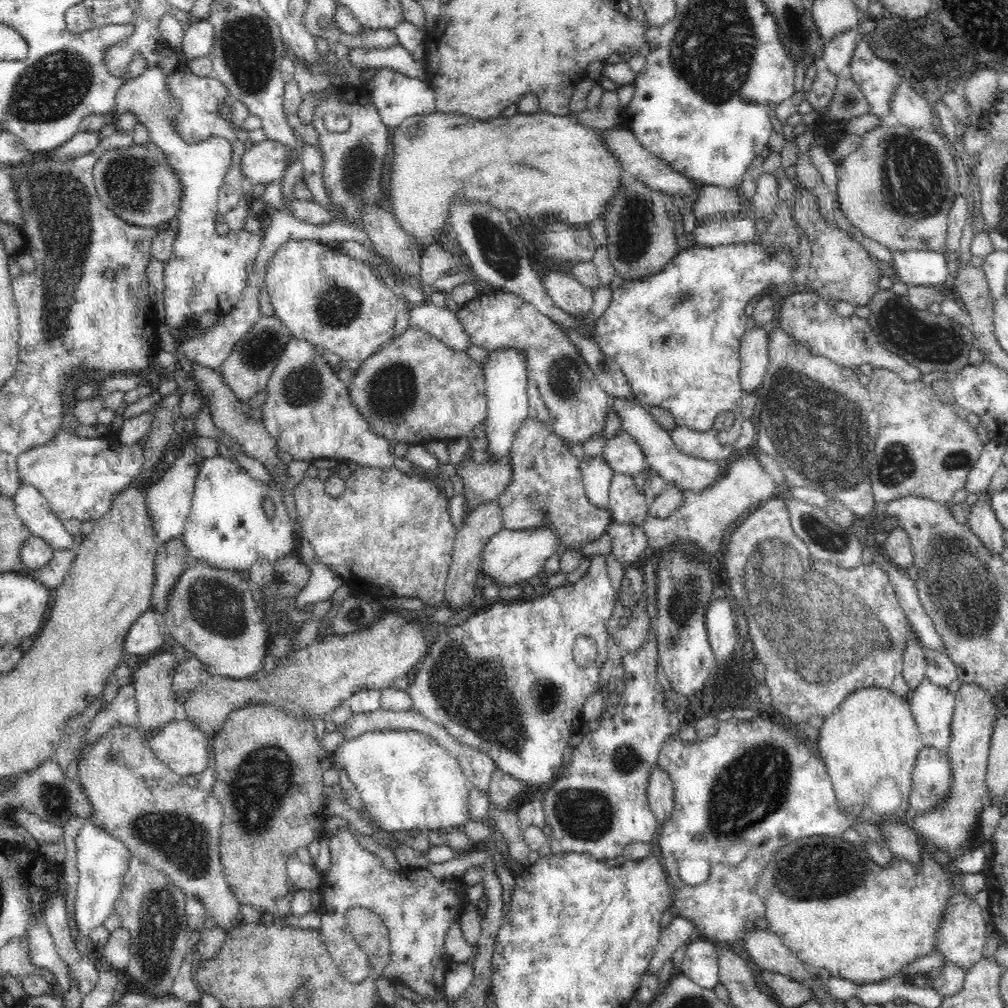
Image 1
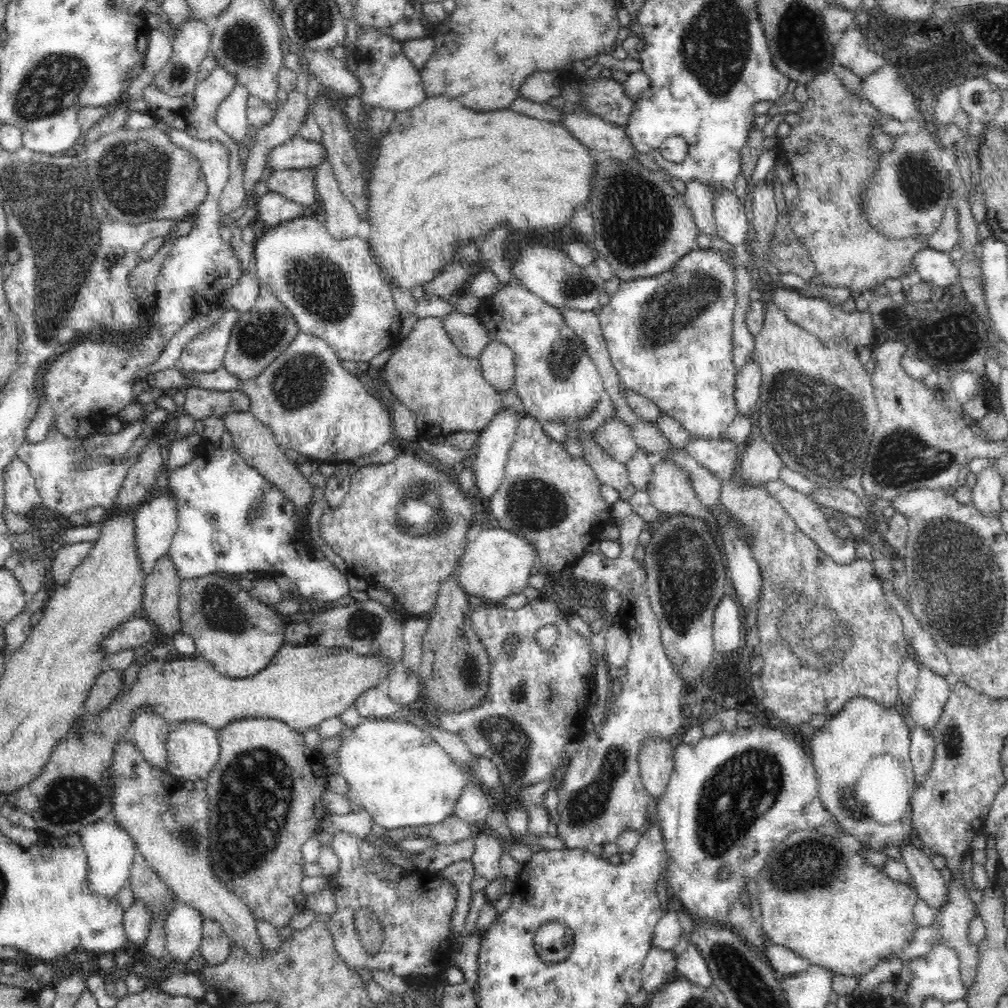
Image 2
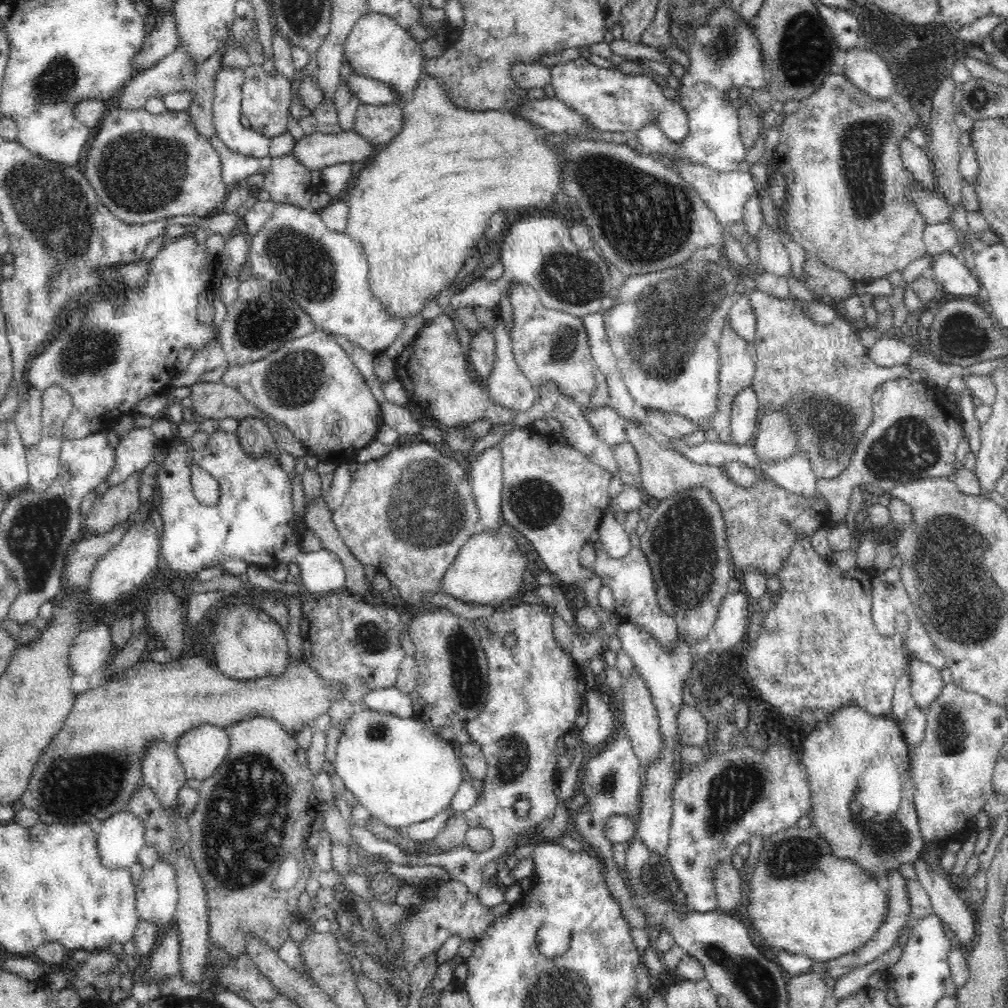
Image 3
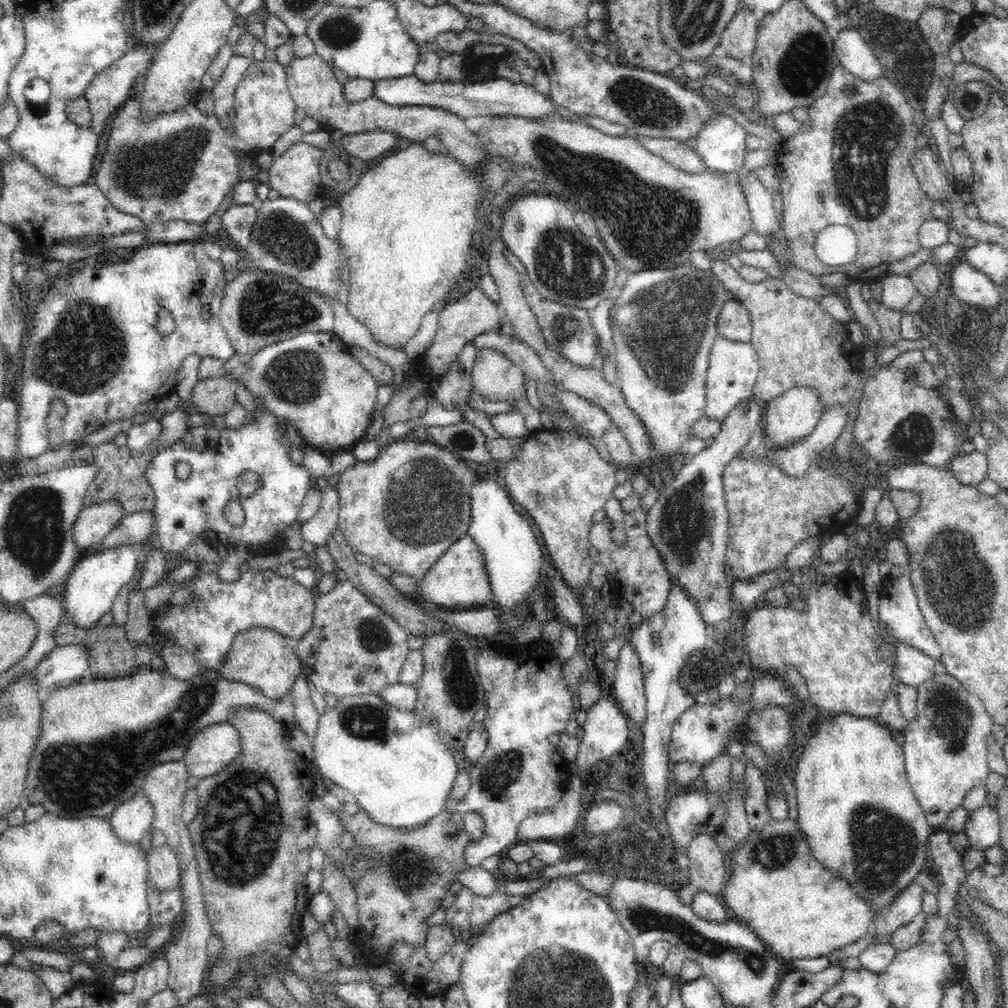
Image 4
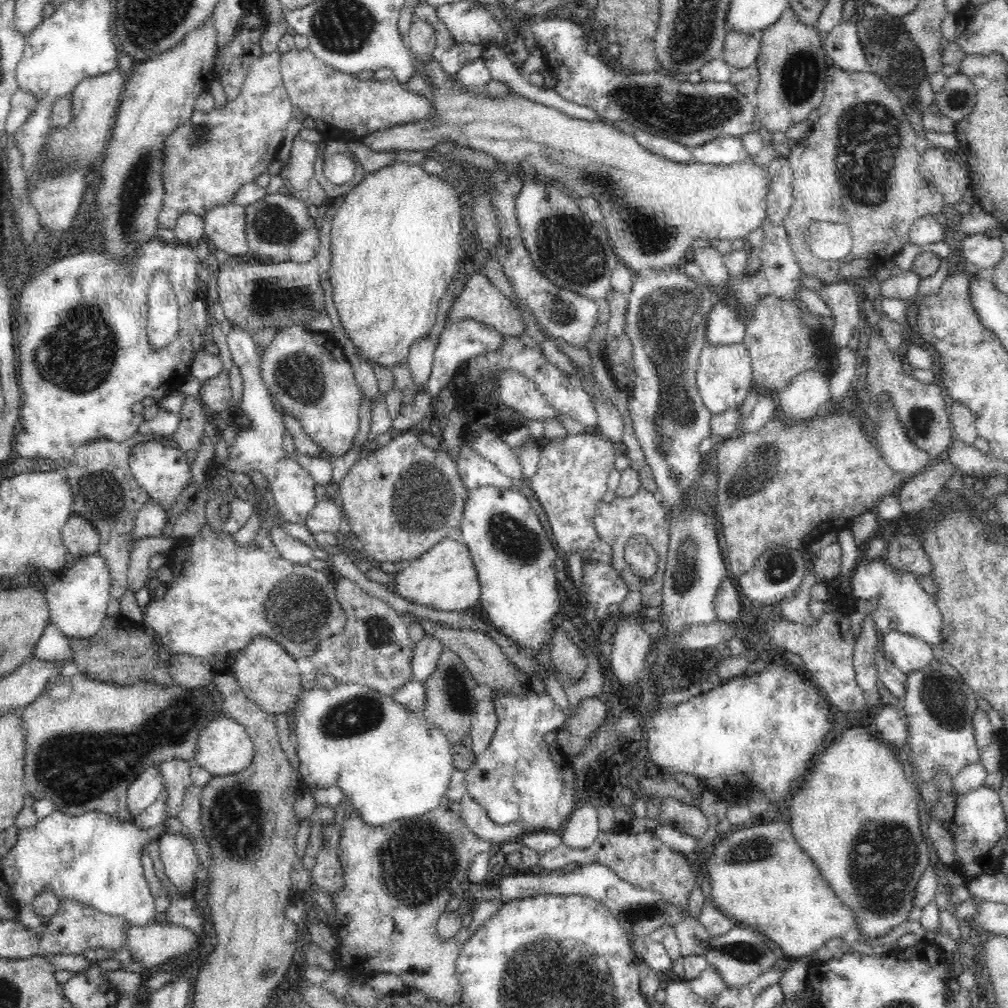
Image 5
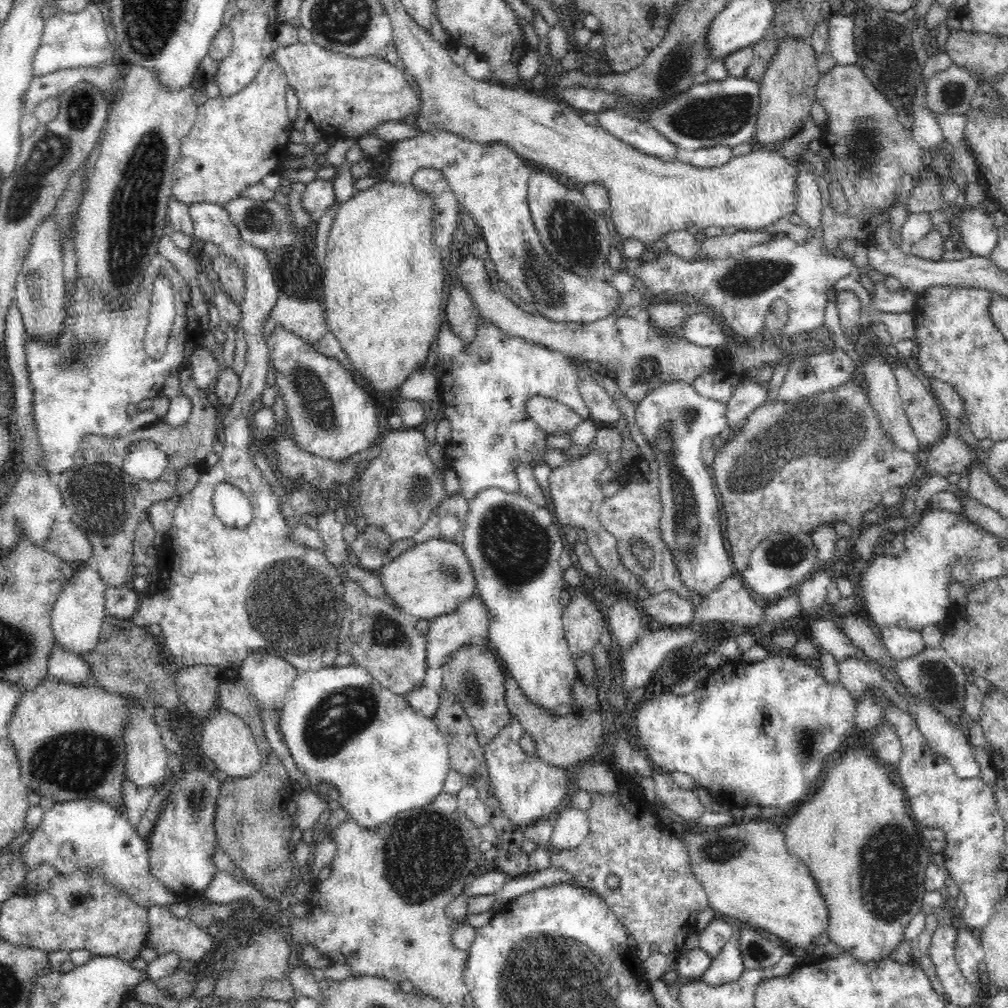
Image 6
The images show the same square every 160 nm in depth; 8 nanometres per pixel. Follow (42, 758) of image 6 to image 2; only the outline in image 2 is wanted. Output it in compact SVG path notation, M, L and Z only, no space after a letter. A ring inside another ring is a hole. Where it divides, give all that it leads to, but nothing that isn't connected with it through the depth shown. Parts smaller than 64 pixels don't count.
M284 645L272 658L271 665L259 674L248 678L232 679L219 674L213 664L196 658L174 660L162 663L153 661L138 671L137 679L125 691L118 692L116 698L102 707L97 713L84 713L81 716L80 732L72 729L60 743L54 747L50 758L41 767L40 774L25 784L18 792L7 796L7 804L19 808L36 819L39 831L52 836L72 834L82 830L83 826L110 817L114 789L110 781L110 770L114 764L116 747L127 742L127 735L133 728L136 712L149 708L160 716L161 720L172 726L184 721L199 722L213 730L220 731L232 721L245 718L271 718L284 722L298 734L317 728L324 720L340 716L366 690L378 686L382 678L390 677L399 667L388 669L386 661L378 657L354 657L346 653L345 648L332 648L331 652L320 645Z

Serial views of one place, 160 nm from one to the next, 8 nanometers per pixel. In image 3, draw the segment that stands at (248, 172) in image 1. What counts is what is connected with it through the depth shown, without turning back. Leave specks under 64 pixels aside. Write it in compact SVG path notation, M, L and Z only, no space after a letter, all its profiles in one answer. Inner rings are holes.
M354 130L336 135L316 132L296 141L290 154L306 168L320 170L339 163L366 161L374 145Z

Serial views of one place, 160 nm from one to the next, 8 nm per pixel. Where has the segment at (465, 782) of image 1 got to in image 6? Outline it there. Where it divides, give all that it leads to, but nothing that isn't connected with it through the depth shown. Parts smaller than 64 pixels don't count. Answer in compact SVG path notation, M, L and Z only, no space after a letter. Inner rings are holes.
M326 666L316 672L306 672L294 680L285 694L279 711L283 742L286 742L298 770L312 782L312 787L323 781L339 790L341 806L360 827L368 829L388 822L398 813L428 806L443 792L449 771L449 750L445 737L438 731L432 718L418 714L407 698L388 690L360 666Z

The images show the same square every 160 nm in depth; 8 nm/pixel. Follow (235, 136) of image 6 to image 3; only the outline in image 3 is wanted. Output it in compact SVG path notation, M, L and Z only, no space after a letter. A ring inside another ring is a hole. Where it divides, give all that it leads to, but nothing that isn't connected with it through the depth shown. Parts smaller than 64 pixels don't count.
M248 65L245 69L244 84L241 91L241 113L248 118L254 133L264 134L266 138L287 132L288 117L292 104L291 81L282 74L270 75L261 66ZM110 106L84 158L84 175L92 182L100 202L126 223L151 223L170 217L213 217L229 191L224 184L219 152L212 147L211 140L198 134L188 110L152 116L144 107Z

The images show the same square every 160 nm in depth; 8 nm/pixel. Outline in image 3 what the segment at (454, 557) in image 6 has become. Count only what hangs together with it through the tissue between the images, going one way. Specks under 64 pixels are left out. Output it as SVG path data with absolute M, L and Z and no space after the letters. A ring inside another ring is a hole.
M481 530L474 533L464 546L461 546L460 552L444 572L441 586L444 586L444 590L450 596L460 598L465 603L476 602L480 605L493 606L495 603L500 604L503 600L510 599L522 589L526 566L528 558L524 557L524 553L520 553L516 541L508 536L496 538Z

